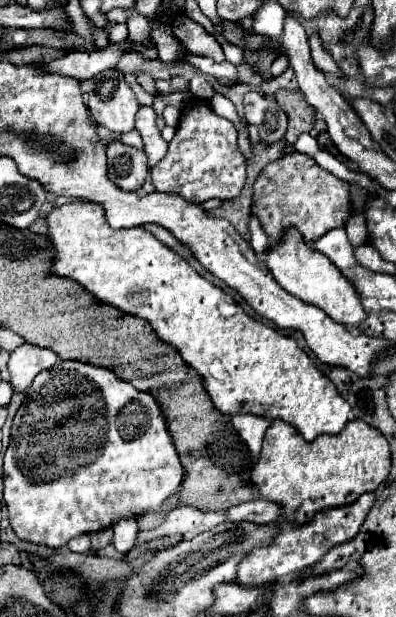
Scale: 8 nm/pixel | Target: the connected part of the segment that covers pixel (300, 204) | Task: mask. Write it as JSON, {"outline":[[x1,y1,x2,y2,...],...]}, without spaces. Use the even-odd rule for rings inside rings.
{"outline":[[293,152,263,168,253,186,251,212,261,220,269,240,279,240,281,232,295,226,305,242,315,242,325,232,345,226,351,216,349,184,325,172,311,156]]}

